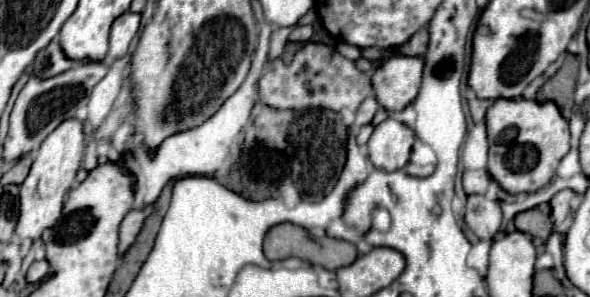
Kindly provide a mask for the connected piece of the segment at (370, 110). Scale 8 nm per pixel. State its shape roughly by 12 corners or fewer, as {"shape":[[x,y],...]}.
{"shape":[[375,96],[365,98],[355,116],[355,126],[369,124],[379,102]]}

